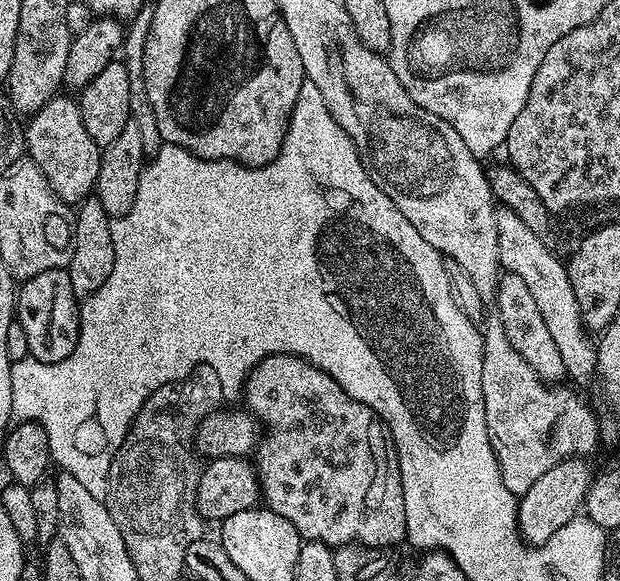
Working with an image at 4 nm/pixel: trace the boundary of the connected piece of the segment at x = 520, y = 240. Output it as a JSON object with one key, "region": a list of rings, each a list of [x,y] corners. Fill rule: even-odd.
{"region":[[[499,206],[494,212],[496,217],[496,233],[498,234],[498,261],[509,274],[523,279],[528,290],[540,308],[540,317],[544,317],[544,325],[548,325],[548,333],[552,333],[552,341],[556,341],[556,349],[560,349],[560,357],[564,360],[567,376],[578,383],[586,383],[595,378],[598,370],[598,348],[591,332],[582,321],[580,305],[576,301],[576,293],[572,289],[570,272],[567,264],[562,263],[545,247],[543,236],[532,233],[512,209]]]}

